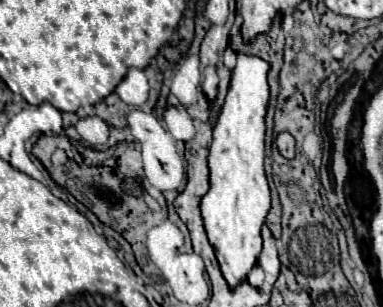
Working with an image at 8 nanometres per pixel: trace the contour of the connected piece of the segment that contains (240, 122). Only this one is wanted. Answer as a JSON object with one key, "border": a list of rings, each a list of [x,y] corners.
{"border":[[[237,56],[237,66],[231,72],[231,86],[223,104],[223,110],[219,114],[219,122],[213,130],[213,144],[209,150],[209,192],[201,198],[201,216],[203,224],[209,236],[211,246],[215,248],[223,278],[227,280],[229,288],[235,290],[239,284],[243,284],[249,278],[249,272],[255,268],[257,258],[261,254],[261,226],[265,224],[265,218],[271,208],[269,198],[269,184],[263,170],[263,150],[265,150],[265,112],[269,102],[269,86],[267,86],[267,72],[269,64],[263,62],[257,56]]]}

